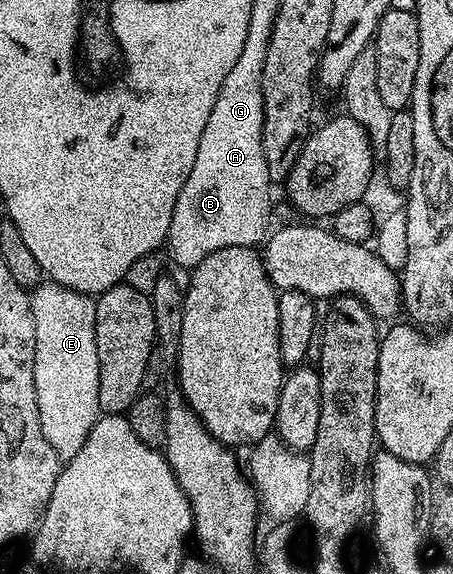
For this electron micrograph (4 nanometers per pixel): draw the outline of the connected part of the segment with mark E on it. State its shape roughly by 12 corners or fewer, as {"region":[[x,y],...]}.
{"region":[[29,298],[47,443],[73,457],[99,416],[96,300]]}

